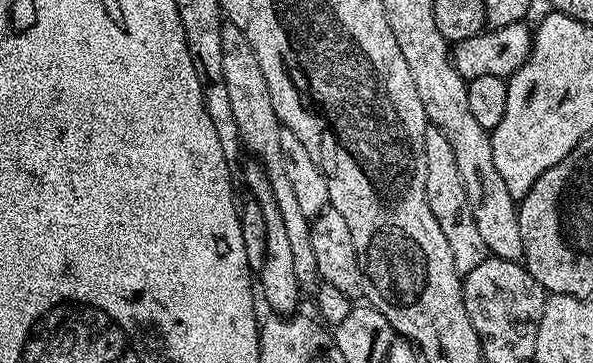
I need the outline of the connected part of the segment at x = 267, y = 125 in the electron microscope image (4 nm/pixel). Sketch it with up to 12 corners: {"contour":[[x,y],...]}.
{"contour":[[226,24],[224,84],[243,147],[262,163],[296,280],[318,289],[311,219],[284,174],[284,128],[260,60]]}

